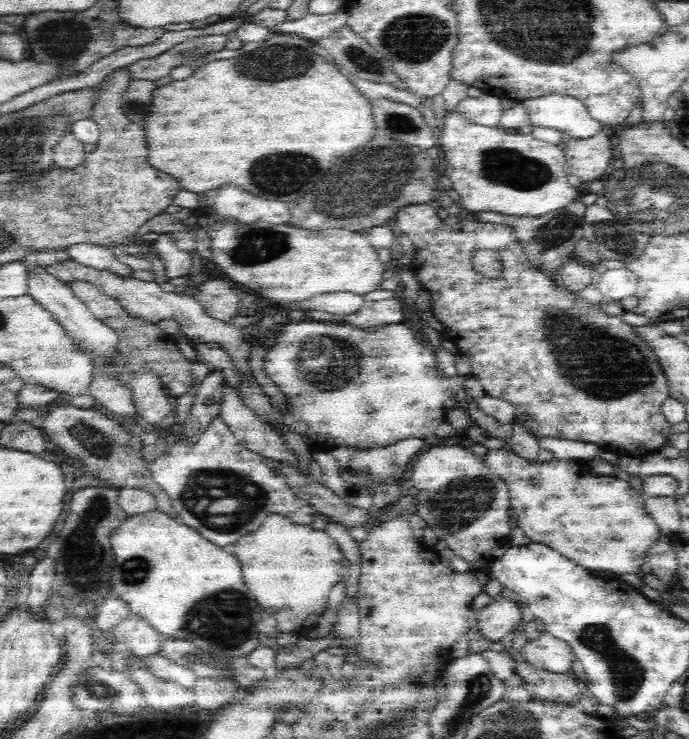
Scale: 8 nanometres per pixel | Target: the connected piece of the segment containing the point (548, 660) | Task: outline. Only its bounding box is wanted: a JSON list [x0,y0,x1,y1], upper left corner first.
[520,630,576,674]

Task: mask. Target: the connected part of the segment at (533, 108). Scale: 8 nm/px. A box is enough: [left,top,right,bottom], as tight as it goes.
[521,94,602,139]

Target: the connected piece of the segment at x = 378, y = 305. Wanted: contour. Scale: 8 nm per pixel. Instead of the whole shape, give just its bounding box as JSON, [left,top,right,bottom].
[346,299,403,328]

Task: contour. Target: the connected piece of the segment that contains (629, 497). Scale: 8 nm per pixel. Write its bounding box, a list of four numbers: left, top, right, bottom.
[483,449,662,575]

